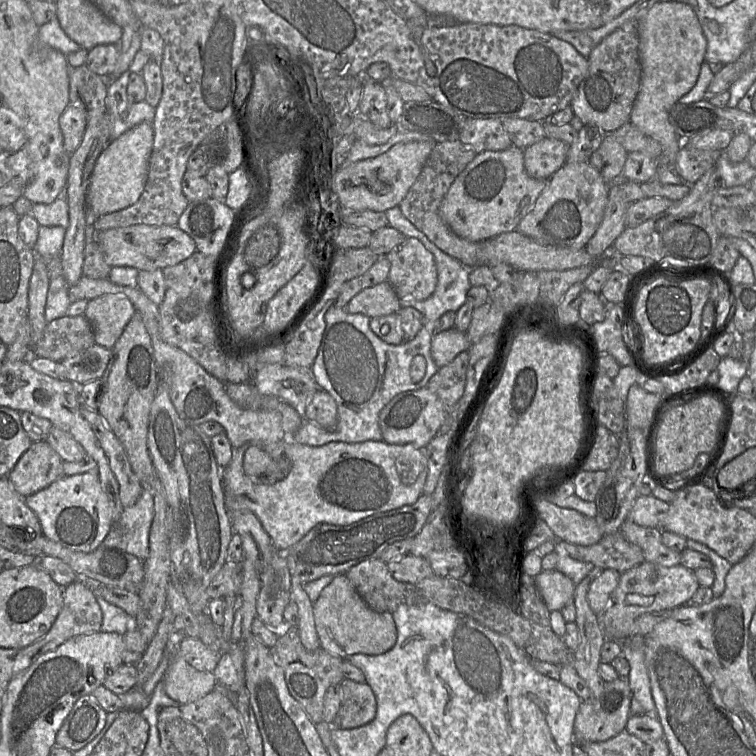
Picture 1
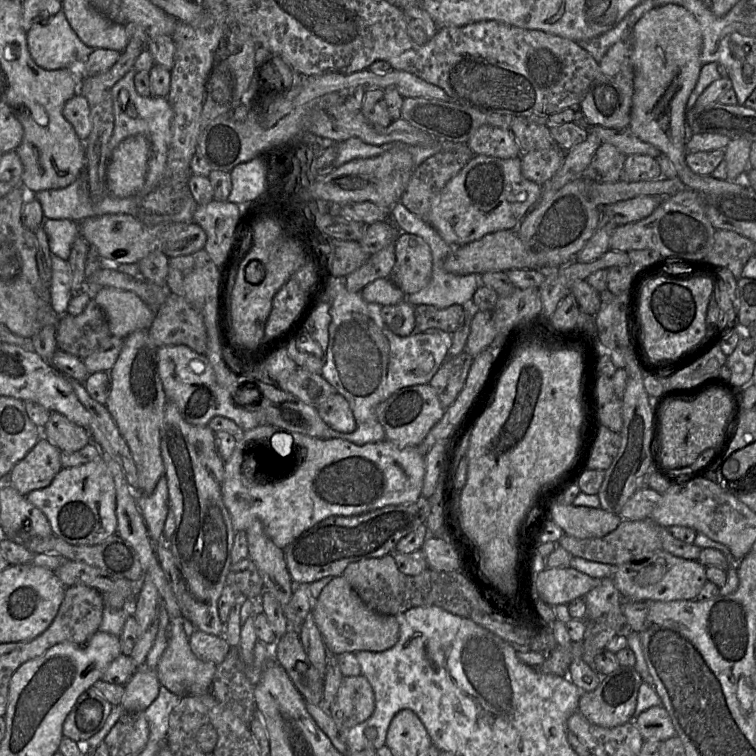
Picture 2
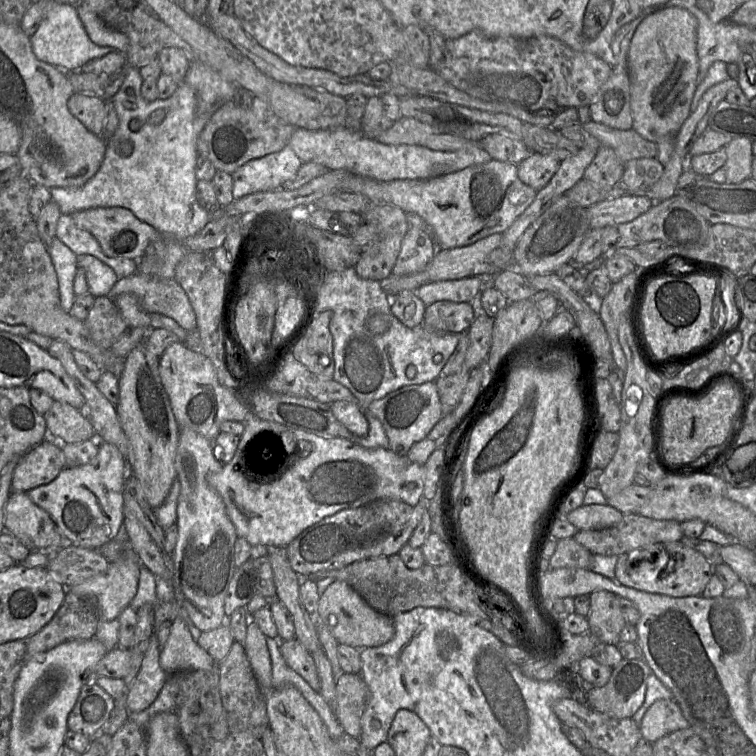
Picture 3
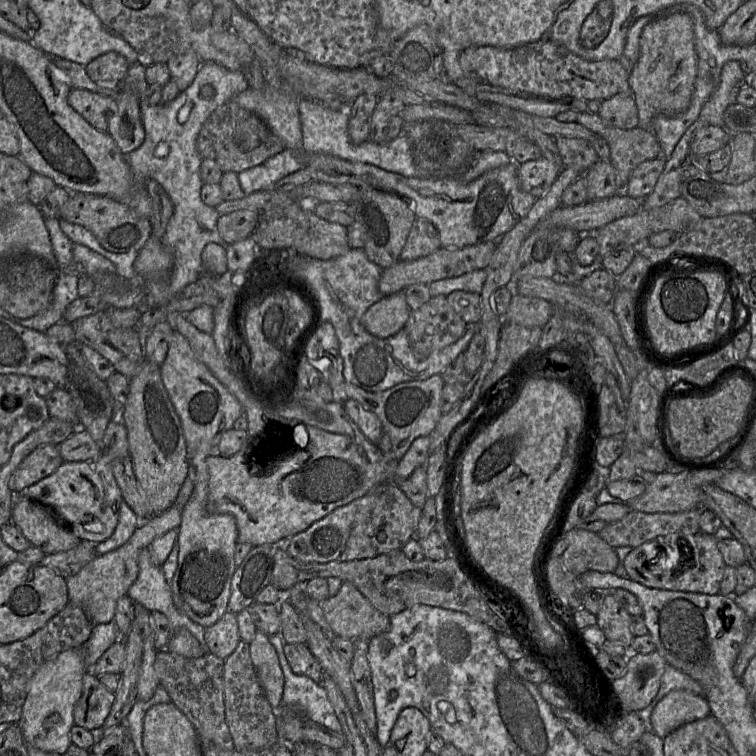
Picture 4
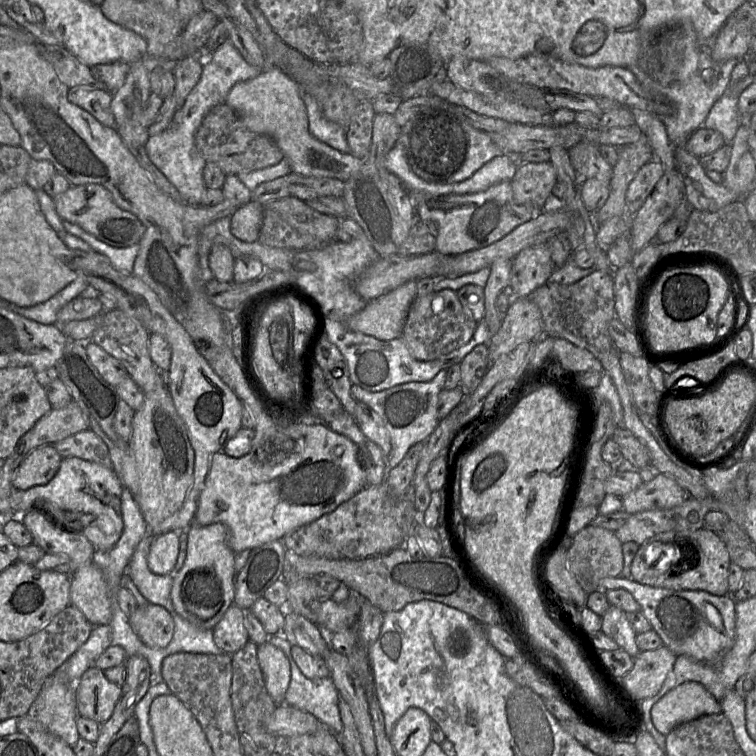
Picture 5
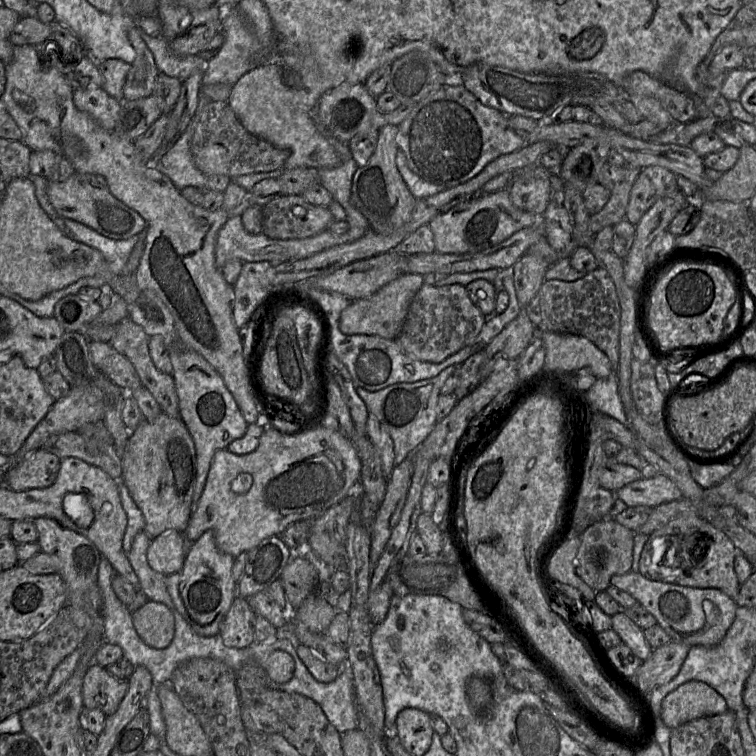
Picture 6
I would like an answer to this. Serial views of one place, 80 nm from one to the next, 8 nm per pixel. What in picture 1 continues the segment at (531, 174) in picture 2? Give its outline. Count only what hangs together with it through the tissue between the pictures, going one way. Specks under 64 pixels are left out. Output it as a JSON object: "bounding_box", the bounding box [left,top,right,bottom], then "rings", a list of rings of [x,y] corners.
{"bounding_box":[523,137,569,180],"rings":[[[545,137],[523,150],[527,174],[536,179],[548,180],[565,163],[569,146],[558,139]]]}

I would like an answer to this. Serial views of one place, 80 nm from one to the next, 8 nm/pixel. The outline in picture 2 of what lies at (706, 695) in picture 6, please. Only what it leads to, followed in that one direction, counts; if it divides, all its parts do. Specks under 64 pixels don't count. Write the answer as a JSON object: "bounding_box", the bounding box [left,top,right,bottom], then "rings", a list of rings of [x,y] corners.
{"bounding_box":[634,705,676,741],"rings":[[[662,705],[652,706],[642,712],[634,722],[634,725],[643,740],[665,741],[676,736],[669,714]]]}

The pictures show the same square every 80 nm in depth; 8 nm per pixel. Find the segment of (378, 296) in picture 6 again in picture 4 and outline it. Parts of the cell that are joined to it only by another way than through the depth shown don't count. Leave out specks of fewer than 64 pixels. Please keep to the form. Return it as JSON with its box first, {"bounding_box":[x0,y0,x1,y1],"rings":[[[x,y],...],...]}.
{"bounding_box":[361,291,410,339],"rings":[[[401,291],[381,300],[368,308],[361,318],[361,325],[372,336],[385,339],[404,328],[410,309],[405,292]]]}

